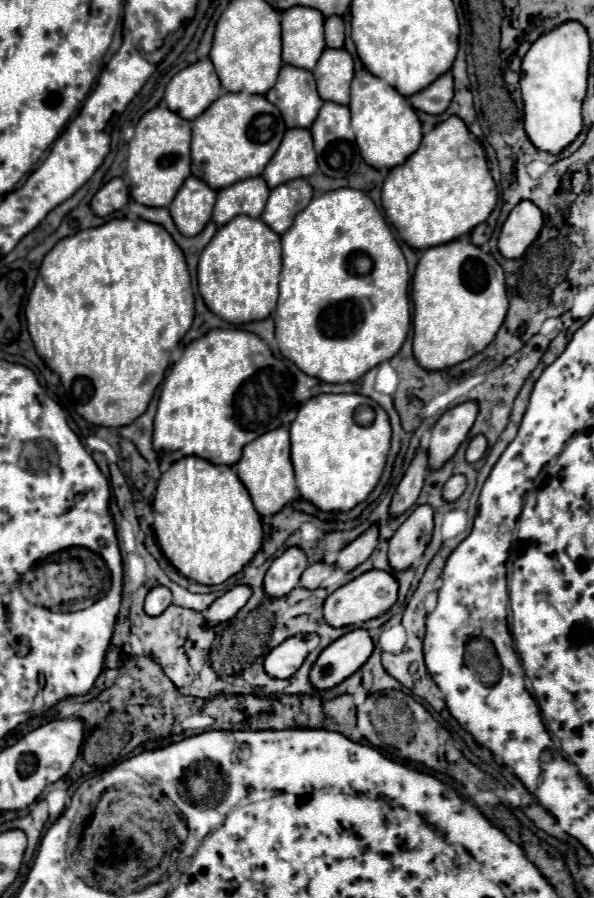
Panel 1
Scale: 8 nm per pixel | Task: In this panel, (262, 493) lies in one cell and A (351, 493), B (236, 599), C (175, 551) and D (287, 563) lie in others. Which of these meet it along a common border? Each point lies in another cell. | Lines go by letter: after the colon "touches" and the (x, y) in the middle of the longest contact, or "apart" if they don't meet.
A: touches (291, 462)
B: apart
C: touches (247, 491)
D: apart

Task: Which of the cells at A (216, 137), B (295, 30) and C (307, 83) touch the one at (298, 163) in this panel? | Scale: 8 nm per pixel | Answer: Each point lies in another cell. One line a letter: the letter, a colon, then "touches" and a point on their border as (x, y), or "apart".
A: touches (274, 152)
B: apart
C: touches (297, 127)

